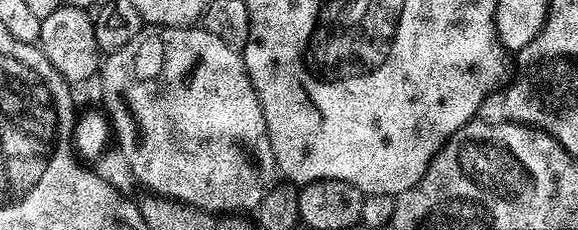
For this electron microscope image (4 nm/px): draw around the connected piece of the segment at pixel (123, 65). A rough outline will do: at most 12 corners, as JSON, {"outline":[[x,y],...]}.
{"outline":[[145,26],[103,60],[114,143],[162,199],[277,182],[243,54]]}

